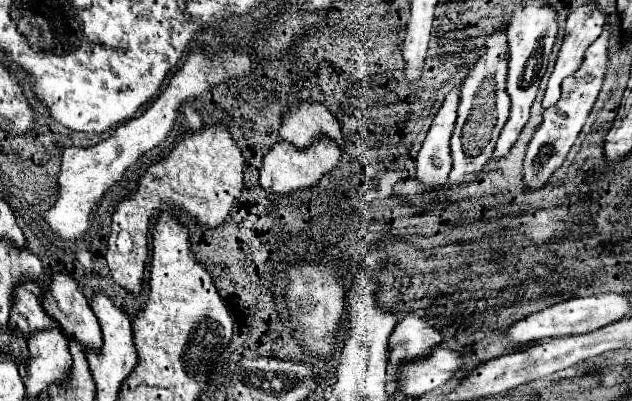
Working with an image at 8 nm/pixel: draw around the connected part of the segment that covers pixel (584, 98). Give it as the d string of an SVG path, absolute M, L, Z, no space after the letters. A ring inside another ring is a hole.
M605 24L601 36L587 48L579 70L575 74L571 74L569 78L565 78L565 82L561 84L559 102L555 102L553 106L549 106L543 112L543 124L535 132L535 136L527 148L527 156L525 156L525 184L531 190L541 188L551 178L553 170L557 170L563 164L569 148L573 146L575 138L579 136L579 132L601 92L601 86L603 86L603 78L605 78L607 64L609 64L609 58L607 58L609 36L611 36L611 28L609 28L609 24Z

